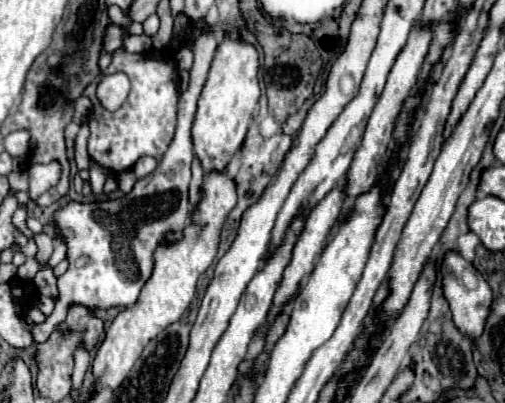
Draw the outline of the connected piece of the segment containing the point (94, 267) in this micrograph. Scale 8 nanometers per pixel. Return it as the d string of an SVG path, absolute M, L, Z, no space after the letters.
M211 29L195 39L195 63L191 67L189 89L181 93L179 99L179 119L175 137L163 155L161 163L153 173L139 179L135 187L119 197L109 201L91 201L79 203L69 201L59 207L53 215L59 239L67 245L69 269L63 277L57 279L59 299L55 301L55 311L47 317L45 323L31 329L33 341L43 343L51 337L55 327L65 321L69 305L83 305L91 311L111 309L111 307L129 307L137 301L143 285L153 273L153 253L159 245L171 245L183 237L183 229L189 223L189 201L187 189L191 181L191 163L193 163L193 143L191 143L191 123L197 109L199 93L205 85L207 71L211 67L217 43L211 35Z

